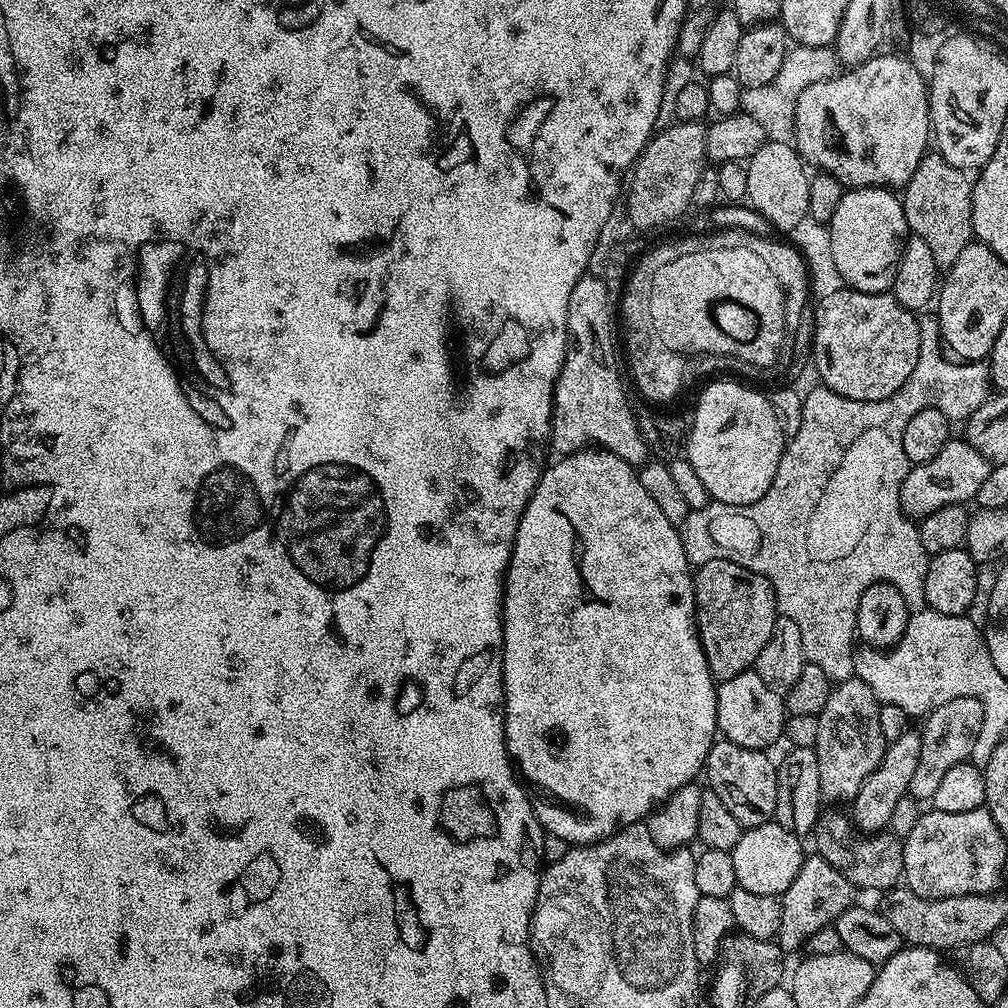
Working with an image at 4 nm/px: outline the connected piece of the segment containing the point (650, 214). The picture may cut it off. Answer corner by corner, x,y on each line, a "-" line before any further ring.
686,120
672,122
669,128
663,128
648,141
626,184
628,216
636,228
660,228
663,224
672,224
687,208
691,209
694,186
698,186
698,178
704,173
708,160
708,130
703,123

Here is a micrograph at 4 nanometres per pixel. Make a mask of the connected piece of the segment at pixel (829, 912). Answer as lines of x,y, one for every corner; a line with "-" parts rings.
812,854
798,870
798,878
790,882
784,895
779,897
782,906
782,922
778,943
785,953
792,954
795,948
803,949
808,943
810,934
817,930
835,925
836,919
848,908
853,907
854,889
852,884
830,862
826,862
818,854

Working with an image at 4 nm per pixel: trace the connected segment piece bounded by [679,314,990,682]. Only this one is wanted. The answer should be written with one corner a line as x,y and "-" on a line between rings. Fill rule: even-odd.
929,314
929,316
921,315
919,322
920,357
918,358
918,366
914,366
914,374
910,374
910,378
906,378
906,382
894,395
878,402
858,402
823,386
815,386
816,388
810,389
809,392
805,391
803,393
802,426
798,426
798,434
791,436
785,443
784,453
778,462
778,474
774,474
774,482
770,486
770,490
766,490
766,494
762,494
762,498
758,498
758,502
750,502
746,506
730,506
729,504
709,502
705,508
693,508
689,511
686,522
679,525
682,546
686,550
689,565
699,566
708,560
729,560
762,574
771,582
776,595
776,607
779,615
798,622
798,630
802,630
802,650
804,651
805,661
818,666
834,682
853,679
852,657
854,645
858,640
856,619
867,588
883,583
894,585
902,594
902,598
906,598
909,613
922,612
927,609
925,602
926,570
930,557
922,546
917,521
905,514
904,507
900,505
900,487
904,482
904,473
909,467
906,454
902,450
902,430
906,430
906,422
910,422
910,418
914,418
914,414
918,414
918,410
926,410
927,408
943,408
945,410
960,408
961,417
967,418
972,415
974,410
978,410
978,406
985,404
990,395
990,377
987,363
957,362
955,359
949,358
942,347
939,319
932,314

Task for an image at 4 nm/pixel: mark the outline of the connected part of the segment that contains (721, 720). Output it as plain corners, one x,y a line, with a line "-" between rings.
755,670
719,681
716,690
716,726
723,739
738,746
768,750
776,739
781,739
785,723
785,697
766,686

